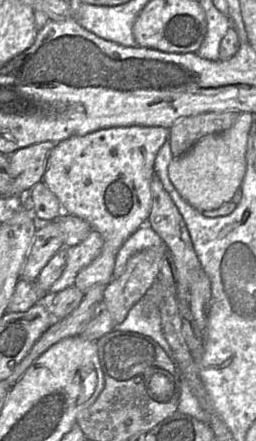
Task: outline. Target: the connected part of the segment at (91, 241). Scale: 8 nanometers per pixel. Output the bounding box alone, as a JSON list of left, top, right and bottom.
[49,230,103,292]

